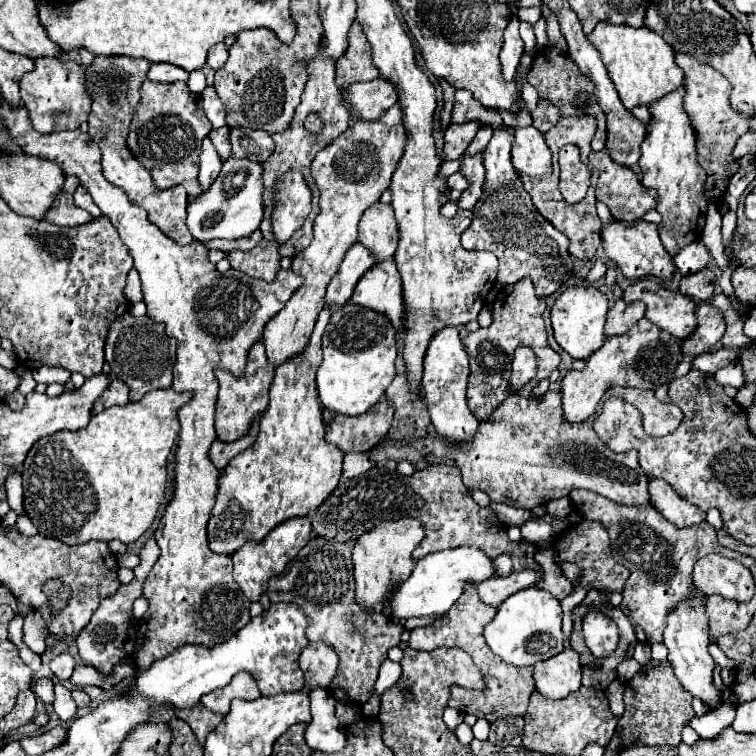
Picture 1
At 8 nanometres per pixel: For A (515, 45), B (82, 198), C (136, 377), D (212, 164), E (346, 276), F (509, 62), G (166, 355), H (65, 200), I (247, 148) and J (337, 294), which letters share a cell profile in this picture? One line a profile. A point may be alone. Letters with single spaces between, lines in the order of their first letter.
A F
B
C G
D
E J
H
I

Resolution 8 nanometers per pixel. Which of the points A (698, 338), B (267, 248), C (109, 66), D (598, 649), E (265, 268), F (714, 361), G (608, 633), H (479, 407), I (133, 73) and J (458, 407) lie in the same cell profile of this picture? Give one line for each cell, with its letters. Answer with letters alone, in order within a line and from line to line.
A
B E
C I
D G
F
H
J

